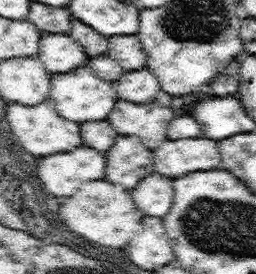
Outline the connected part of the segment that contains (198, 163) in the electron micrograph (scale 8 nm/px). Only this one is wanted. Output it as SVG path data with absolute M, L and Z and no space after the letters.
M209 138L166 139L154 152L154 170L168 178L180 178L188 172L210 170L221 164L216 142Z

